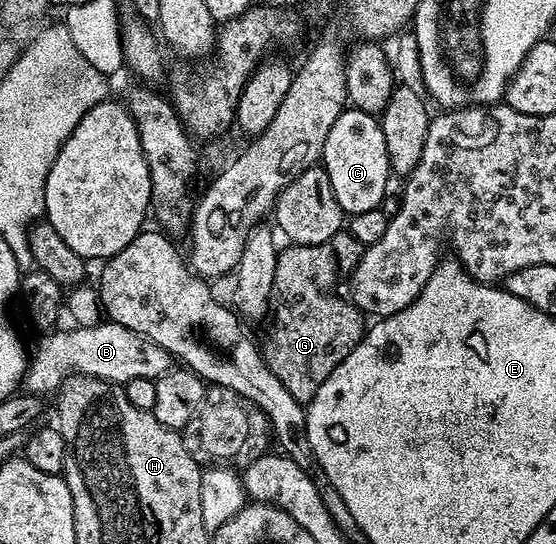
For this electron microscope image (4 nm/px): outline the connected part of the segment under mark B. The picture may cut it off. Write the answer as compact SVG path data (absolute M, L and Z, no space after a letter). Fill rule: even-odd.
M110 320L98 322L93 328L81 328L75 326L71 330L63 331L63 328L56 329L54 332L47 332L42 335L43 338L36 348L35 354L30 355L27 370L23 374L21 383L22 389L29 394L40 396L54 395L62 387L68 378L76 374L84 374L90 378L100 378L106 382L118 382L125 384L134 378L150 378L152 380L159 378L166 370L172 369L173 357L165 348L153 344L148 338L141 337L137 332L125 328L121 324Z

